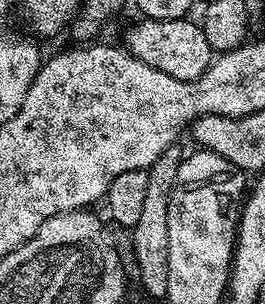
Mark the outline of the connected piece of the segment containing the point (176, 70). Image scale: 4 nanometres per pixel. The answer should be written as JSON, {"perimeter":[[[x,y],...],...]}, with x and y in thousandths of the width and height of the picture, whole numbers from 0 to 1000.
{"perimeter":[[[521,59],[521,76],[491,95],[464,132],[468,151],[525,201],[630,240],[675,266],[728,266],[766,243],[804,204],[811,171],[781,148],[781,122],[725,59],[551,63]]]}

